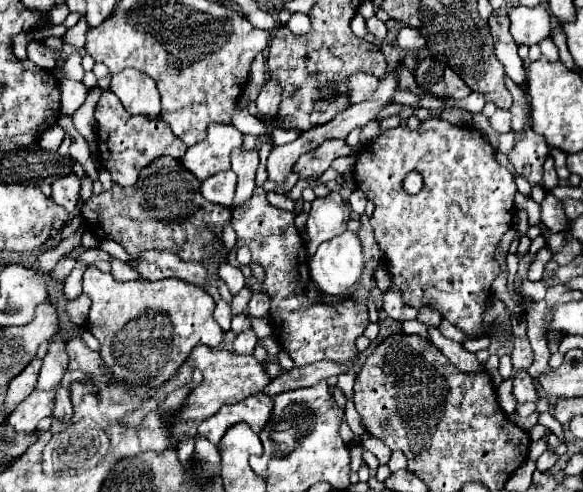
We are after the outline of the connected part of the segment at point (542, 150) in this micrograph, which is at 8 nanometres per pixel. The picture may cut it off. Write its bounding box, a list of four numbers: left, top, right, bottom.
[509,122,549,186]

